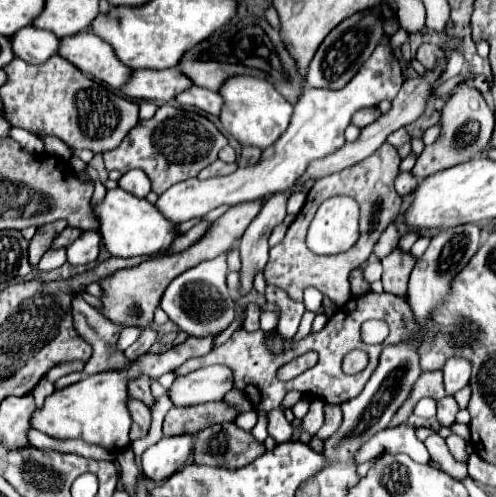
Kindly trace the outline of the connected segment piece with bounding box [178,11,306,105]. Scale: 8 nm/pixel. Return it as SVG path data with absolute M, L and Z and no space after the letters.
M246 11L236 15L224 29L216 31L210 39L190 49L182 57L178 67L194 81L194 85L210 91L218 91L222 83L226 83L226 79L230 77L238 77L238 75L260 77L272 83L276 91L282 93L292 105L296 105L296 101L300 99L306 81L302 71L298 71L294 57L284 47L280 33L274 27L270 27L264 17L250 15Z

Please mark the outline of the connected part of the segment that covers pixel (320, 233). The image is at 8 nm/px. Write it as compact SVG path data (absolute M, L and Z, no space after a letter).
M350 197L326 199L308 229L306 245L320 255L350 249L358 239L358 203Z

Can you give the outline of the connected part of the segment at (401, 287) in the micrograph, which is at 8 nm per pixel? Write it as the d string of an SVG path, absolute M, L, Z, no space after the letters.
M394 249L388 257L384 257L382 259L384 291L398 297L406 297L406 285L408 285L408 277L414 263L416 259L410 253L402 253L400 249Z

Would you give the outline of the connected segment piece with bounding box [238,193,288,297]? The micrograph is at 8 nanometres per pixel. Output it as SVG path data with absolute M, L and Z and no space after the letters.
M276 193L272 199L262 207L262 211L254 217L240 239L240 255L242 255L242 269L240 269L240 289L238 297L246 297L254 287L254 277L264 271L268 263L268 237L272 229L284 221L286 217L286 201L288 193Z

